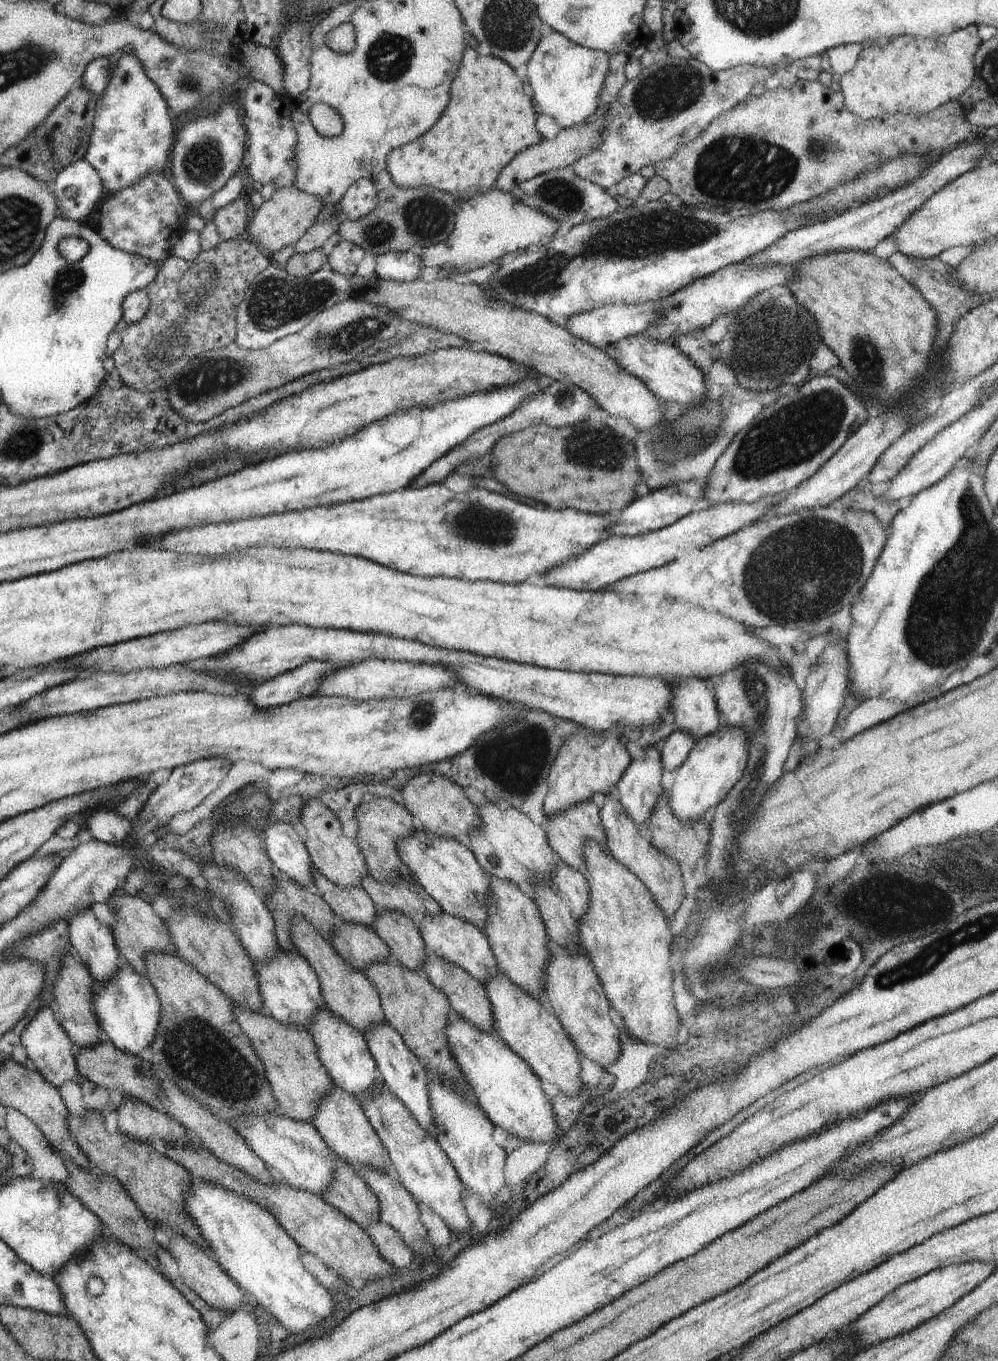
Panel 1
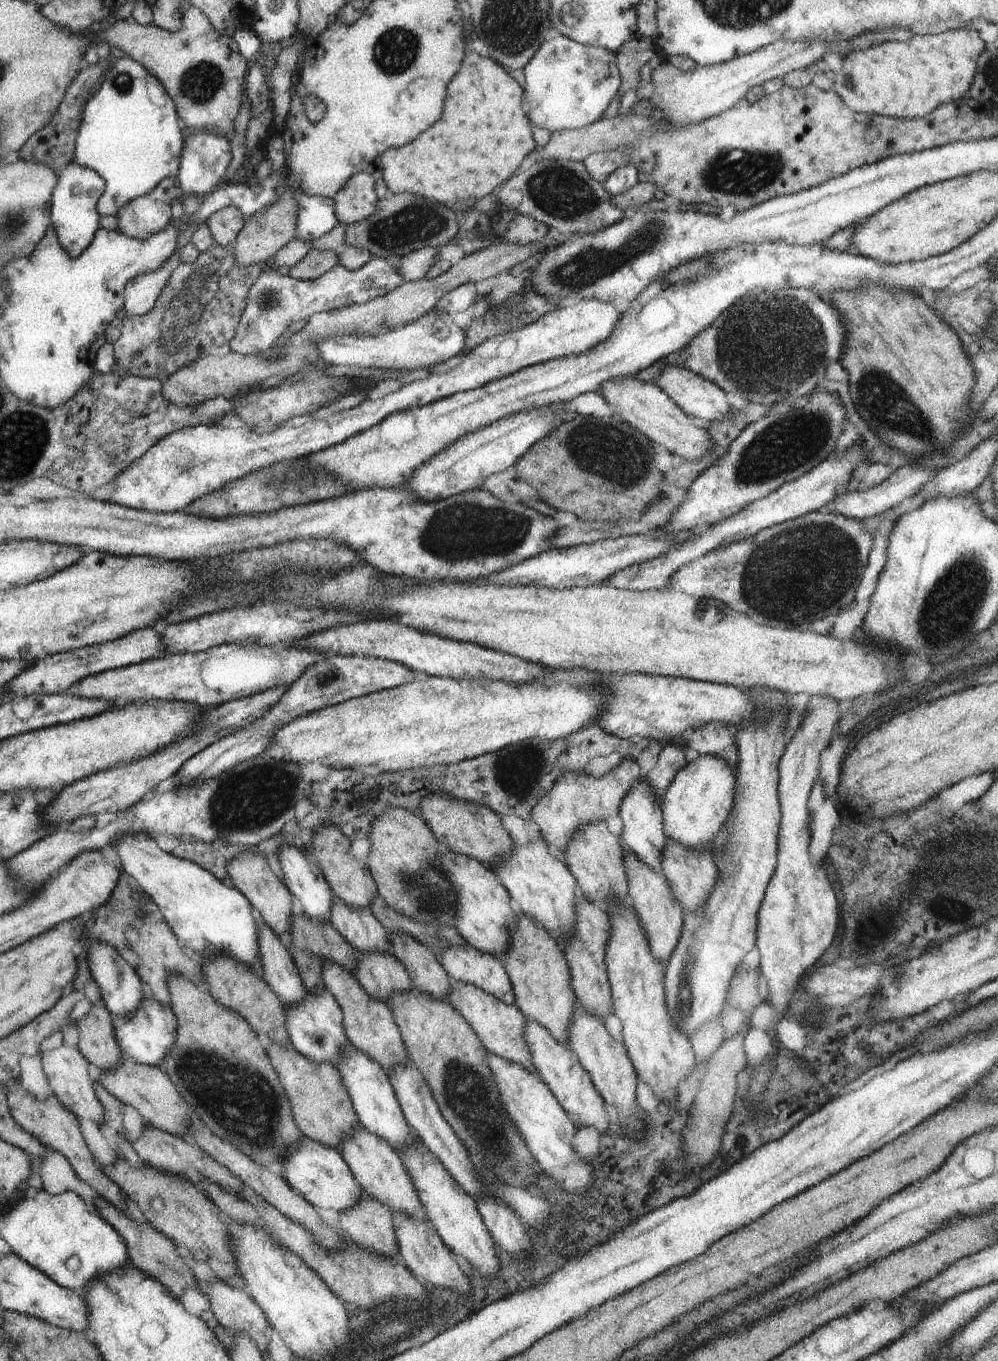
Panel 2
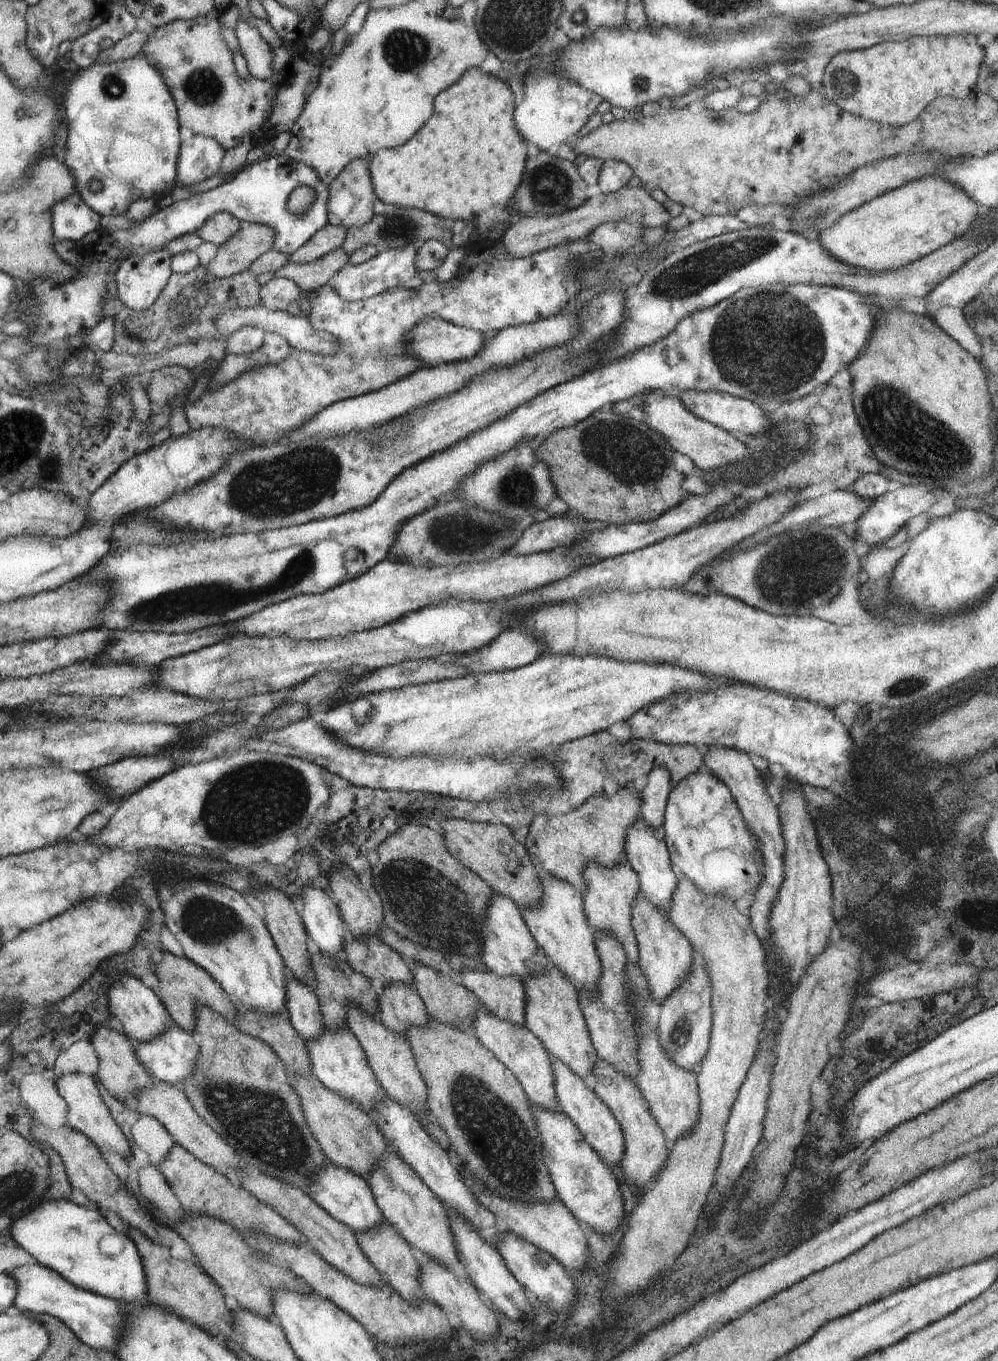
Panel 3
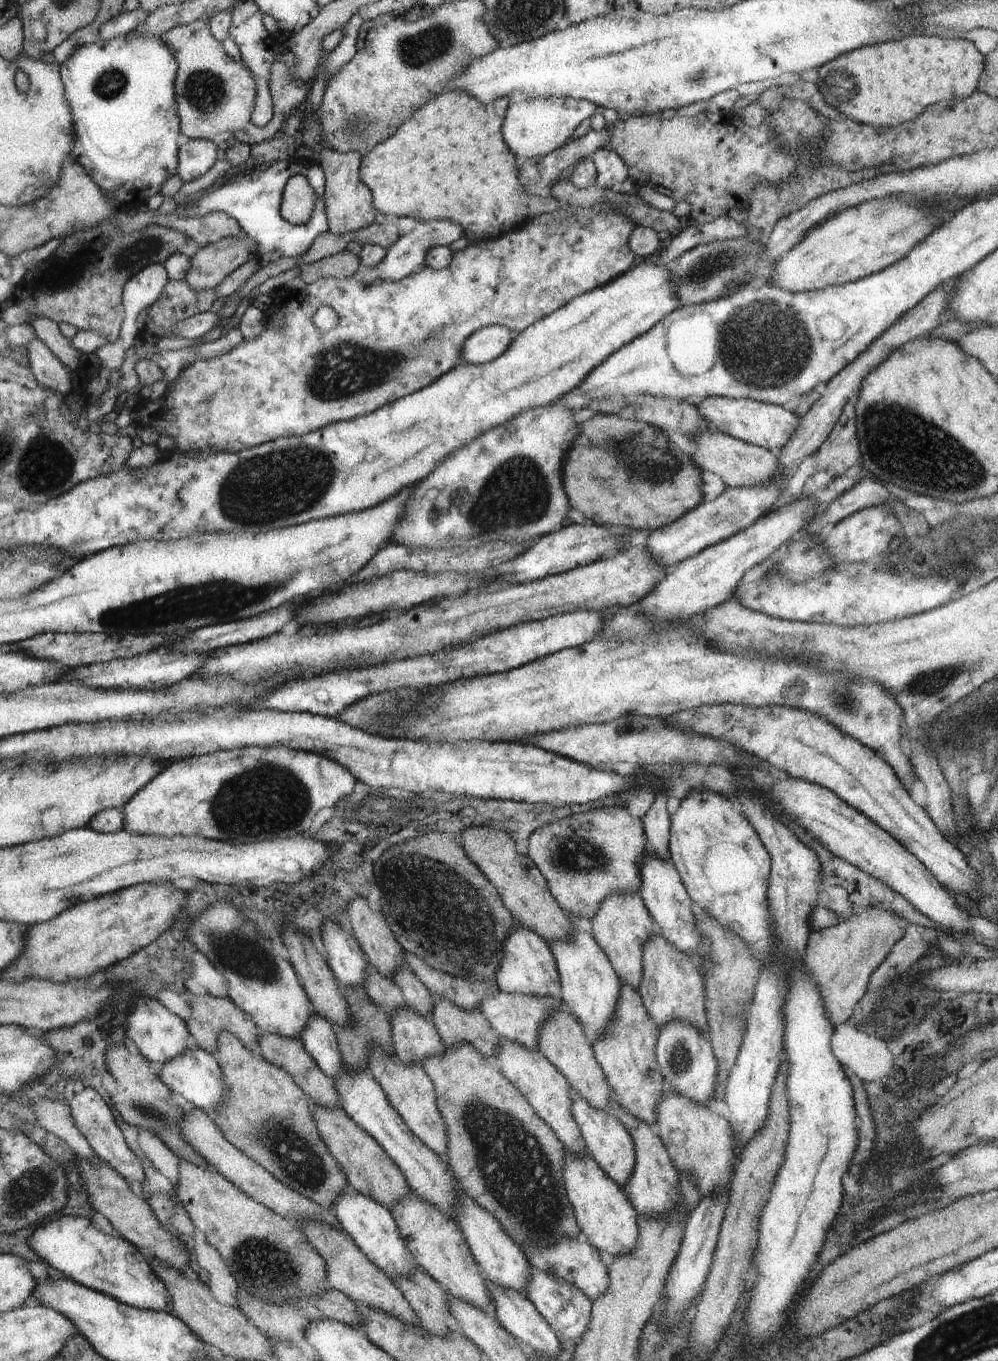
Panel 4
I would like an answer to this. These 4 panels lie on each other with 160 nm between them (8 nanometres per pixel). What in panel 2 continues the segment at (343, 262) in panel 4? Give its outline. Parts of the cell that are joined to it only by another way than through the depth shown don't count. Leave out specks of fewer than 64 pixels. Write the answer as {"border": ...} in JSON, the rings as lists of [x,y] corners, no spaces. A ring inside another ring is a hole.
{"border":[[[313,248],[298,264],[290,268],[289,275],[301,281],[313,281],[332,270],[338,262],[338,255],[334,251]]]}

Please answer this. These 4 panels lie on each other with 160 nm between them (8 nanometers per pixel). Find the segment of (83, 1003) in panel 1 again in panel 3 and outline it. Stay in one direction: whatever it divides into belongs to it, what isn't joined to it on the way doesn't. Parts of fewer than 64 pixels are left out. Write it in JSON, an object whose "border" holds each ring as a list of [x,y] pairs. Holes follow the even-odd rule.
{"border":[[[102,1025],[93,1032],[90,1039],[99,1060],[97,1077],[100,1079],[100,1082],[123,1103],[124,1095],[131,1093],[135,1096],[140,1089],[149,1085],[154,1079],[135,1055],[135,1050],[130,1044],[131,1040],[124,1032],[118,1033],[115,1029],[110,1029]]]}

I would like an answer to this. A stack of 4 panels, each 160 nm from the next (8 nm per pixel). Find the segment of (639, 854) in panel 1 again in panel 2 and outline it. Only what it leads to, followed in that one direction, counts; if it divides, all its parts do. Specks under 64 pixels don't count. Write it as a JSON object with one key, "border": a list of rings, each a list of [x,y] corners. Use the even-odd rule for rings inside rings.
{"border":[[[621,836],[619,841],[623,848],[623,859],[629,886],[628,901],[631,902],[630,906],[636,909],[637,918],[648,937],[649,948],[653,957],[666,965],[678,944],[681,934],[683,923],[681,904],[677,903],[677,900],[673,897],[673,890],[667,878],[652,870],[651,866],[645,865],[630,849],[627,849]]]}

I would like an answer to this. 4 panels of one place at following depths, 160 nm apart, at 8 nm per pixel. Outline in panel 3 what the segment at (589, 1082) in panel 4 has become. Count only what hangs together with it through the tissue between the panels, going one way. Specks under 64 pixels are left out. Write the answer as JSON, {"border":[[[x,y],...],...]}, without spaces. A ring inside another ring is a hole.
{"border":[[[554,964],[545,973],[523,978],[522,984],[526,998],[524,1022],[528,1030],[542,1041],[552,1057],[559,1058],[585,1081],[598,1056],[578,1002],[576,986]]]}

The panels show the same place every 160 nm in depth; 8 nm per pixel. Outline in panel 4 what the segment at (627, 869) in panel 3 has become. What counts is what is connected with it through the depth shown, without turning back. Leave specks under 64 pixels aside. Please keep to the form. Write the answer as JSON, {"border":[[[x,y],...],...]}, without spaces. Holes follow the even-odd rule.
{"border":[[[639,892],[634,894],[610,894],[604,898],[596,916],[592,918],[593,940],[600,946],[619,980],[638,990],[644,970],[642,950],[644,944],[654,935],[660,934],[660,926],[652,920]]]}

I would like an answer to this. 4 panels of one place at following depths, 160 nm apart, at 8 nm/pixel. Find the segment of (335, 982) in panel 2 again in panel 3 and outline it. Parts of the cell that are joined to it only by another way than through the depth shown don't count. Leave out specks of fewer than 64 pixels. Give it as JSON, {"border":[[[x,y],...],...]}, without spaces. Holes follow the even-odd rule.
{"border":[[[350,1005],[347,1008],[345,1022],[364,1050],[377,1082],[388,1096],[408,1109],[413,1117],[416,1117],[417,1121],[424,1126],[425,1122],[430,1120],[430,1110],[427,1108],[428,1091],[407,1037],[400,1033],[393,1033],[393,1030],[383,1025],[380,1018],[374,1018],[356,1005]]]}

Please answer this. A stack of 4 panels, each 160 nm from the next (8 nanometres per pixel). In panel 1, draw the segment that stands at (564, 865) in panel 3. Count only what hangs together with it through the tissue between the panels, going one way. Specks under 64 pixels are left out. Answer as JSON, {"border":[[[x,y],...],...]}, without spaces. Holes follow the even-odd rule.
{"border":[[[580,727],[580,732],[568,738],[560,748],[547,777],[548,793],[542,806],[545,817],[560,814],[570,806],[576,806],[578,802],[592,800],[595,793],[608,794],[620,782],[632,758],[624,746],[623,739],[614,730],[601,733],[596,734],[596,731]],[[592,736],[600,738],[598,746],[590,744]]]}

